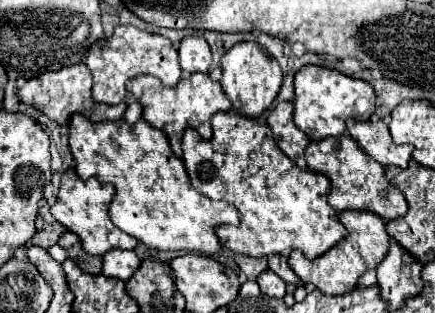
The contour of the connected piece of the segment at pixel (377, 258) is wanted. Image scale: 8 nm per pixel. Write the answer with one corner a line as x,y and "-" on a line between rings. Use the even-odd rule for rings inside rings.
341,211
339,221
347,227
349,235
345,237
345,241
339,241
335,247
331,247
331,251
327,251
325,255
313,261
303,257
301,251
293,251
289,255
289,265
301,277
301,281
317,287
319,291
327,295
341,295
341,293
353,291
357,287
359,277
365,271
375,269
383,261
383,257
389,253
387,227
379,215
369,211

